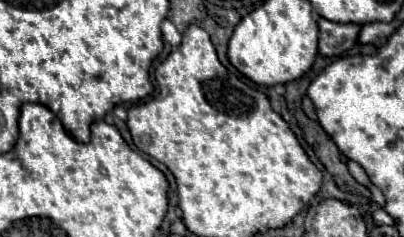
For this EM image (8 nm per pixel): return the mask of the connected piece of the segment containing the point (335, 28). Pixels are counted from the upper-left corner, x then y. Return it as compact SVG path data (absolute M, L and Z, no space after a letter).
M318 19L320 25L320 53L326 57L338 57L342 53L346 53L358 39L360 33L360 25L348 23L334 23L328 19Z

